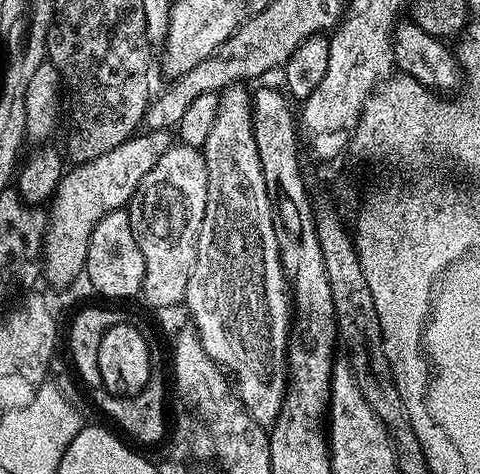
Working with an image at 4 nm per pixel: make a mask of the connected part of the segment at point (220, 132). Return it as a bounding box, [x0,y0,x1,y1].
[184,84,292,426]

